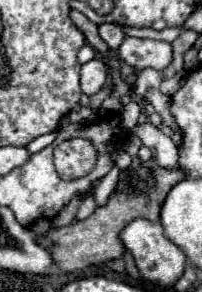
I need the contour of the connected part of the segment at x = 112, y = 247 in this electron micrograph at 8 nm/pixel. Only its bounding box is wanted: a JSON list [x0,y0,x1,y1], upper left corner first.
[38,134,184,272]

